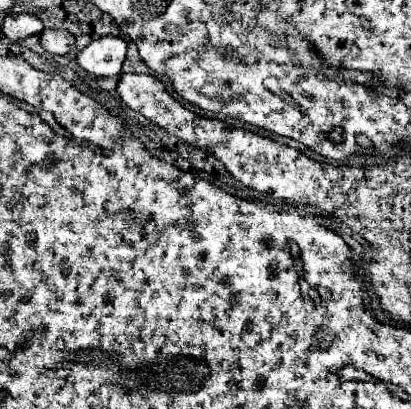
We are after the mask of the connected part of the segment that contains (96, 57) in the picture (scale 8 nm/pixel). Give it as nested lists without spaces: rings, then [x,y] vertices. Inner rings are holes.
[[[105,36],[87,44],[79,54],[77,62],[83,70],[95,76],[117,76],[121,72],[127,54],[127,42],[117,36]]]

